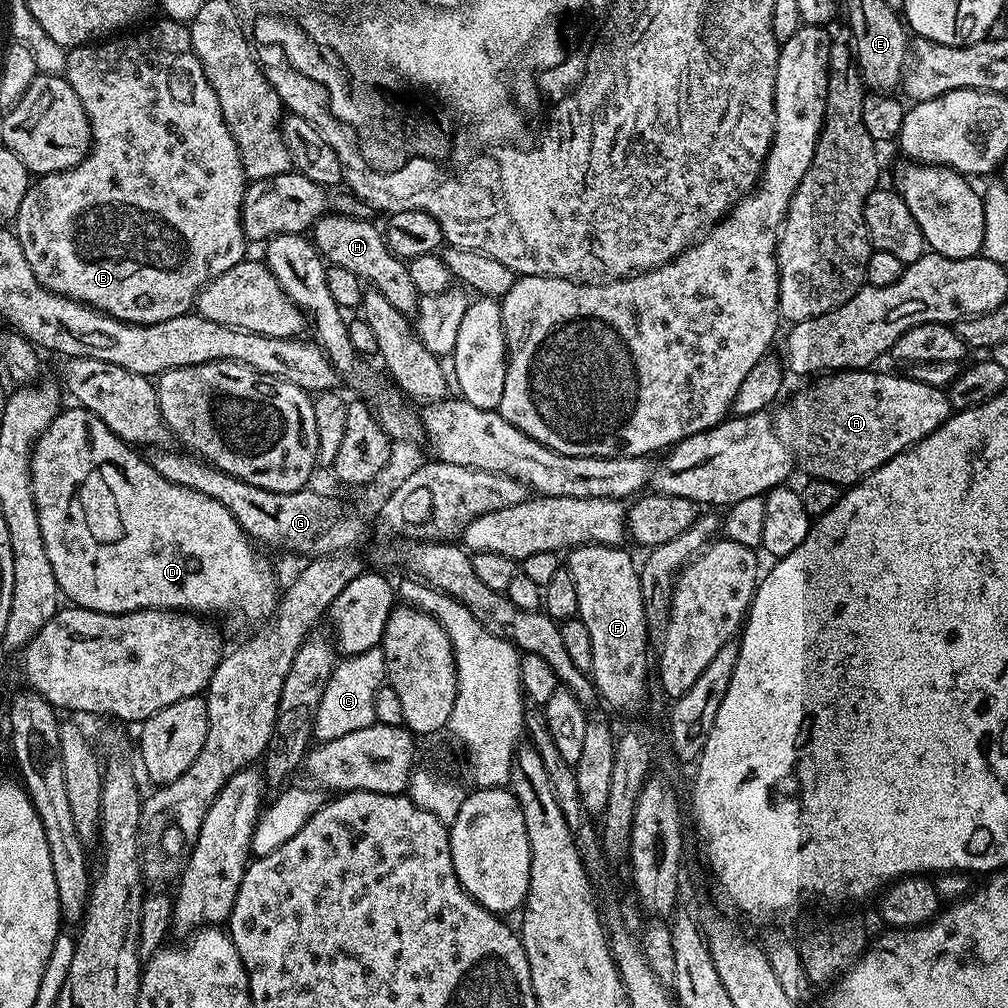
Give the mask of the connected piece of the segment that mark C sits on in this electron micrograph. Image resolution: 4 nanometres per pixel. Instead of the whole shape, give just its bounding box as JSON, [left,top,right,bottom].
[314,646,386,741]

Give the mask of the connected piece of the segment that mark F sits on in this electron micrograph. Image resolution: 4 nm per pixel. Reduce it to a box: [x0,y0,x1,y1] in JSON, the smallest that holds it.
[566,544,650,712]

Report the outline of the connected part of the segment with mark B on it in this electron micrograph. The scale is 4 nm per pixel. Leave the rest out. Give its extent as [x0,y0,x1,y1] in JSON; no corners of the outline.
[14,18,246,324]

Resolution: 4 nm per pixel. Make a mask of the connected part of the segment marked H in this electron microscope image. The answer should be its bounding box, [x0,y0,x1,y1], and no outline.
[310,214,422,314]

